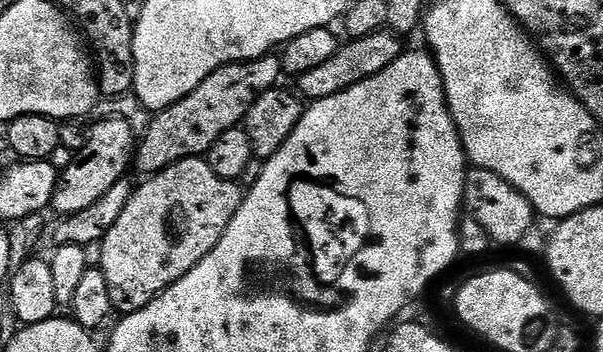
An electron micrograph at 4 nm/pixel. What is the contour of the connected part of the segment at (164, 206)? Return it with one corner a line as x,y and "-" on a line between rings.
208,158
180,159
158,175
148,176
142,187
134,190
133,196
127,201
123,213
119,213
119,221
111,225
105,238
101,240
102,261
101,272
107,277
107,289
111,289
113,310
117,313
128,313
143,309
156,297
161,295
175,281
179,281
223,237
227,225
231,225
231,217
239,209
243,191
232,179
219,177
214,173

